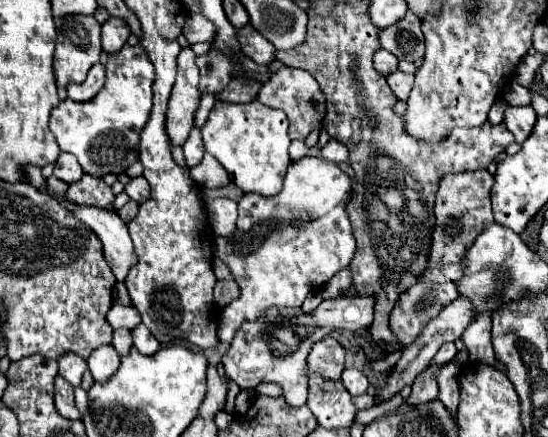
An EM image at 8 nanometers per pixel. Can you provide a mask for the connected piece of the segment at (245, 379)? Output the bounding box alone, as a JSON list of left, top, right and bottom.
[223,296,375,408]

